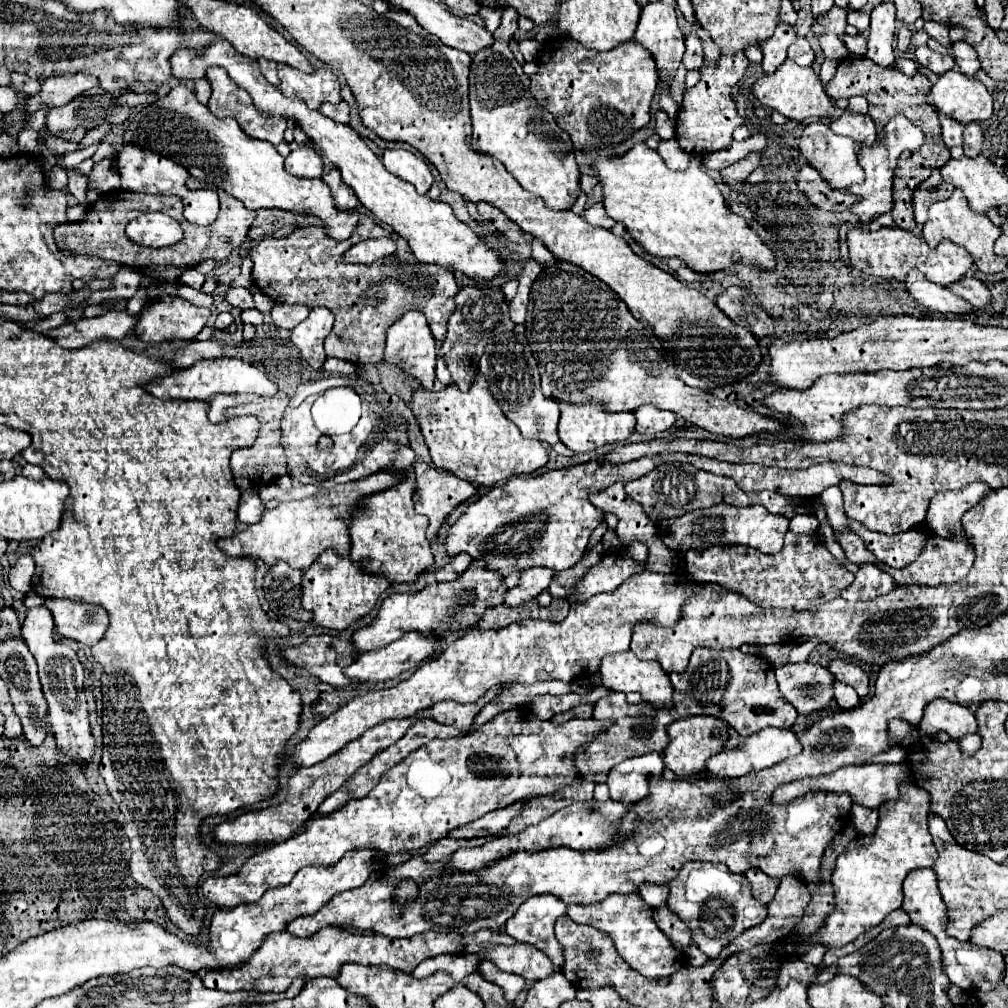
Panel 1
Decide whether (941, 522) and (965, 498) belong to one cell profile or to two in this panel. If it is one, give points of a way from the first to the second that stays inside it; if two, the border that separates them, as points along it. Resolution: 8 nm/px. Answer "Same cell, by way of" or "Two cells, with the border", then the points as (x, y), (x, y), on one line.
Same cell, by way of (940, 510)

